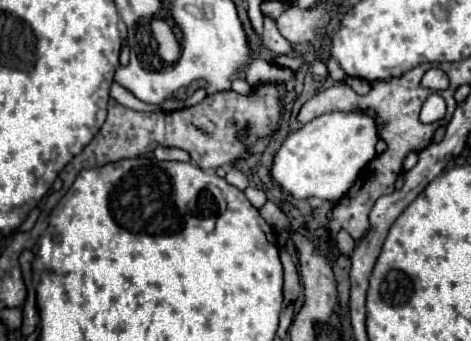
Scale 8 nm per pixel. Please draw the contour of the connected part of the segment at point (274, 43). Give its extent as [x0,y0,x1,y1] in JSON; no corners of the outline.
[264,16,294,54]

